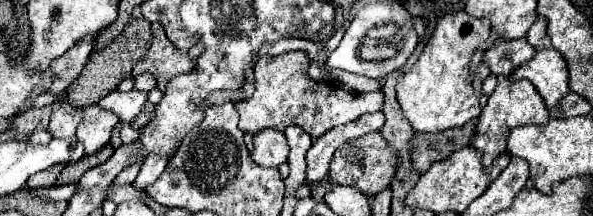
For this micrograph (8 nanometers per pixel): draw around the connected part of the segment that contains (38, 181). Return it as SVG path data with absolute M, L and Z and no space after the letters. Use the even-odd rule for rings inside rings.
M54 165L46 171L40 171L36 173L34 177L30 177L30 181L26 183L28 189L38 189L38 187L52 187L56 183L56 177L60 175L60 171L64 169L64 165Z

